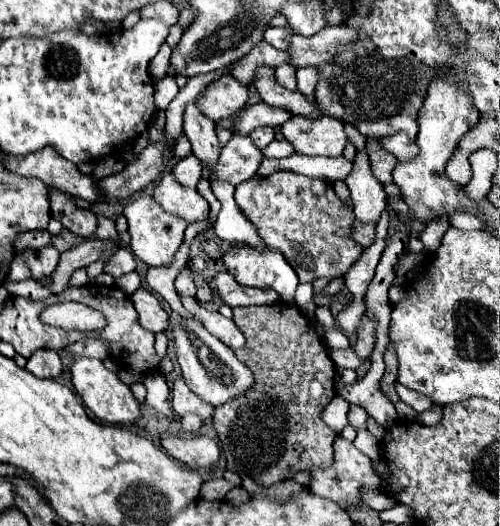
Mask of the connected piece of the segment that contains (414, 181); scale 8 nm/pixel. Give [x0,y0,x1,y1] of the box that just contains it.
[392,80,480,236]

